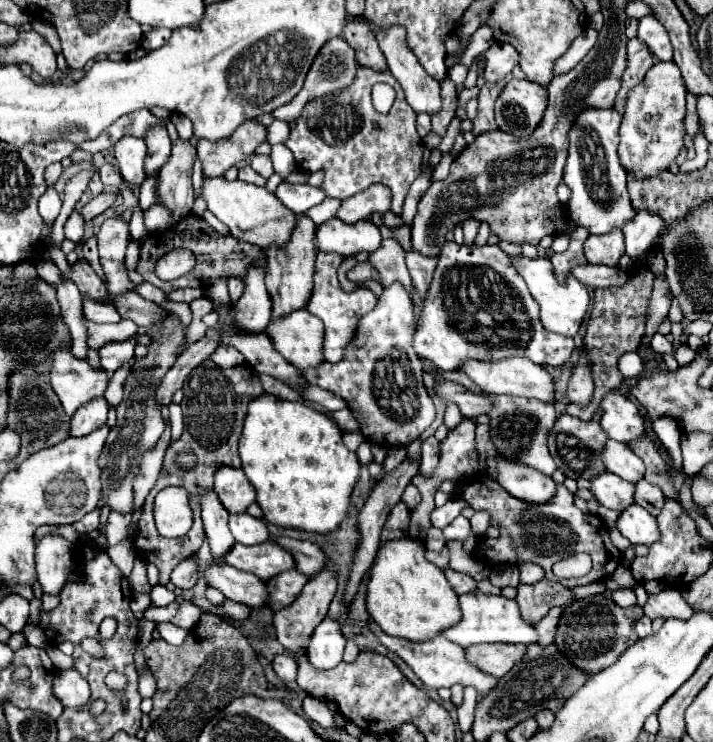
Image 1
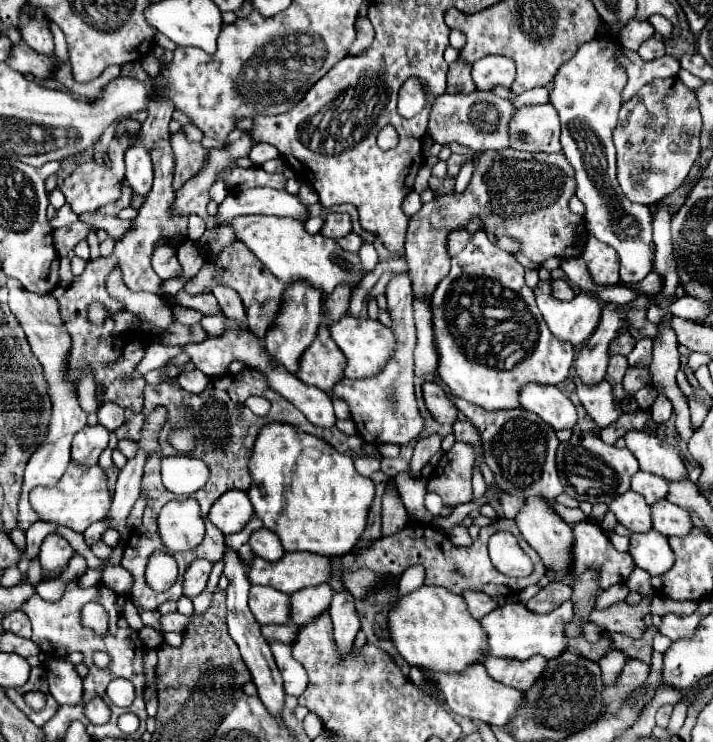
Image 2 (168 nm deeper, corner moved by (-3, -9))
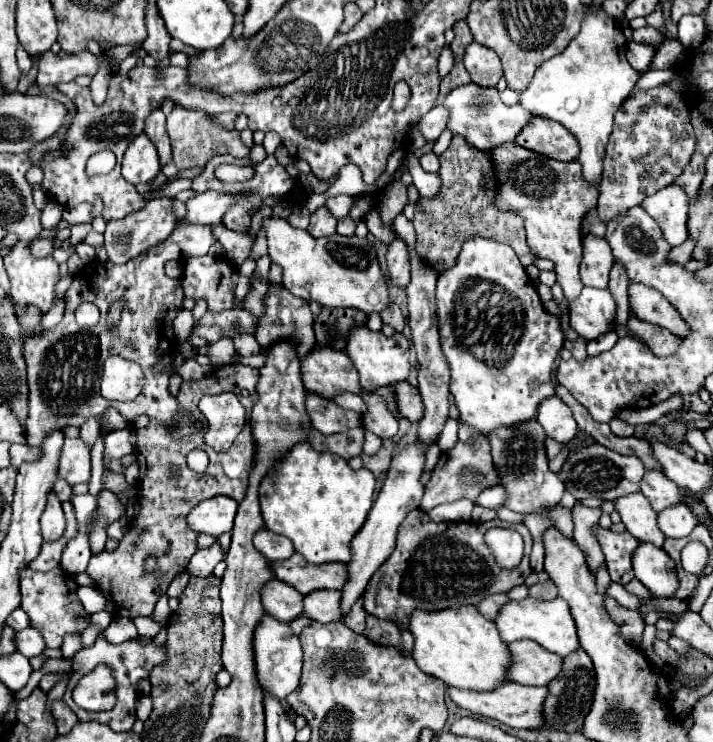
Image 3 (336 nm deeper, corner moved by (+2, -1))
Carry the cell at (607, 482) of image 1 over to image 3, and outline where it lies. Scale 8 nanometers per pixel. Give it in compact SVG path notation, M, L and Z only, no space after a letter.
M642 493L624 495L614 501L616 511L622 517L622 523L626 529L640 541L640 543L652 543L654 547L662 549L664 545L664 533L658 529L654 509L648 505L648 499Z

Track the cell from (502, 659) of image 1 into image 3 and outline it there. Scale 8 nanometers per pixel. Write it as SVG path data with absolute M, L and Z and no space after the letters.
M536 641L510 643L512 667L508 671L510 681L522 685L548 685L560 675L562 657L546 651Z

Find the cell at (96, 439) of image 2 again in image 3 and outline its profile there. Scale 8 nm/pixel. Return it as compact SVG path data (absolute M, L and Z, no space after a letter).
M82 439L64 441L58 461L58 479L68 481L70 485L90 481L90 449Z

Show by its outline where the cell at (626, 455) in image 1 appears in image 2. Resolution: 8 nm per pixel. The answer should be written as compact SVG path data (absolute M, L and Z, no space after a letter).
M637 471L631 481L631 489L641 493L649 505L667 495L667 481L663 477L653 477L651 473Z

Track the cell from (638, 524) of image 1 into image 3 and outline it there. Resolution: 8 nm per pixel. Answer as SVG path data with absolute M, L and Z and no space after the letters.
M642 543L634 553L634 573L636 579L650 591L654 599L670 599L674 597L678 585L676 563L664 553L664 549L656 549L650 543Z

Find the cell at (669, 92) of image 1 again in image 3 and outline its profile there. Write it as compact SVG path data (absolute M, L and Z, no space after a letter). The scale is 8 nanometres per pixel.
M666 85L638 93L626 99L614 117L614 131L610 135L604 171L598 197L598 217L602 223L624 215L644 197L670 185L688 165L694 153L696 137L690 125L690 113L684 97Z

